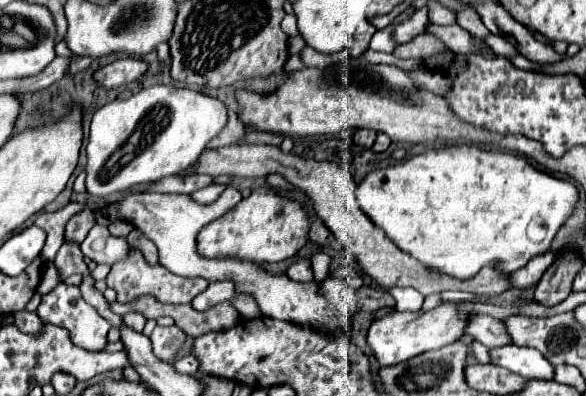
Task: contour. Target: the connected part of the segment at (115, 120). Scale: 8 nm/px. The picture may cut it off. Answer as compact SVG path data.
M153 85L129 99L115 99L95 111L87 143L85 189L93 197L123 193L175 175L197 161L201 149L227 123L227 107L209 95L173 85Z

